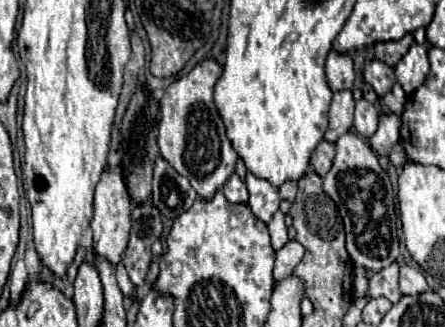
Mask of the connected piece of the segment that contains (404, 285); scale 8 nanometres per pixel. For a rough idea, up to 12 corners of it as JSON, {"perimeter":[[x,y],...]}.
{"perimeter":[[403,264],[399,290],[423,294],[429,290],[423,272]]}

